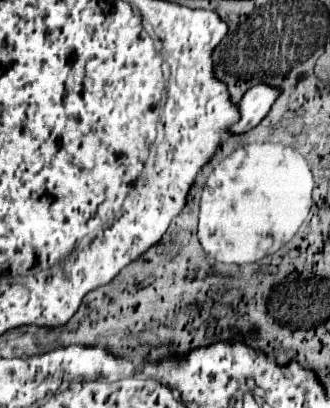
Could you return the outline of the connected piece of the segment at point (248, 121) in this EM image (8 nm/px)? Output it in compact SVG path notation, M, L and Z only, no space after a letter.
M258 84L256 88L250 88L238 104L240 120L236 124L232 124L228 128L228 132L244 134L244 132L252 130L268 114L268 110L276 98L278 98L278 92L274 92L274 88L266 88L266 84Z

